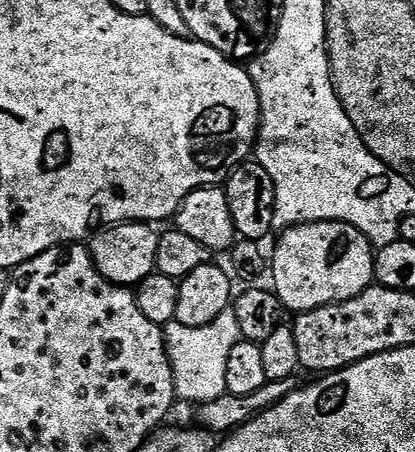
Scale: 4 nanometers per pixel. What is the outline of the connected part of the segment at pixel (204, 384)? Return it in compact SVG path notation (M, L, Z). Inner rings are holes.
M226 314L215 318L202 328L188 328L176 322L164 325L165 349L169 355L169 365L173 375L173 385L175 386L175 397L178 401L194 406L200 406L207 402L215 402L215 398L227 393L227 358L231 350L243 338L239 330L239 322L231 314Z

